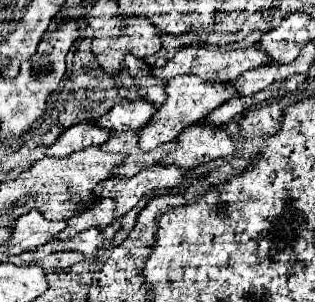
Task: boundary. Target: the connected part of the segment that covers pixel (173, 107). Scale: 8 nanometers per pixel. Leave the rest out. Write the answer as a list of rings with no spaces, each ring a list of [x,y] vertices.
[[[184,75],[184,77],[174,77],[172,81],[166,83],[166,103],[156,111],[156,117],[140,131],[140,149],[150,151],[162,143],[174,141],[188,125],[204,121],[216,107],[220,107],[224,101],[236,97],[236,87],[234,83],[228,81],[216,81],[216,83],[206,83],[200,81],[194,75]]]

